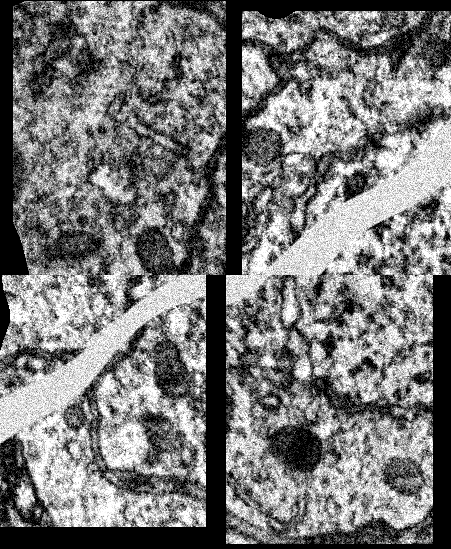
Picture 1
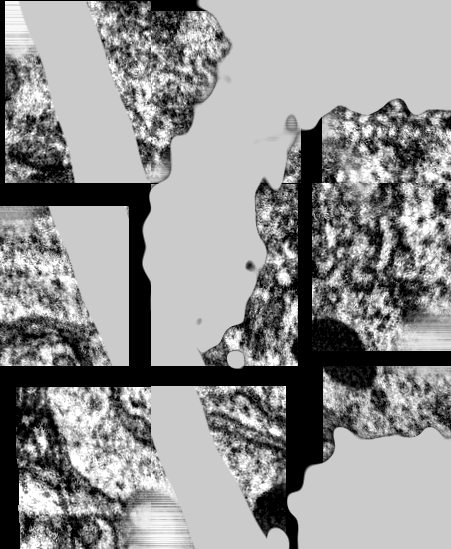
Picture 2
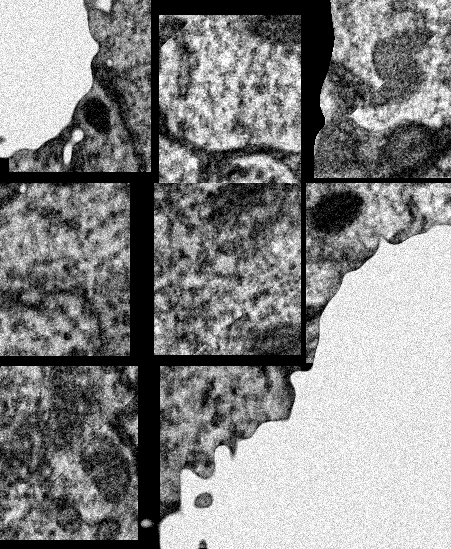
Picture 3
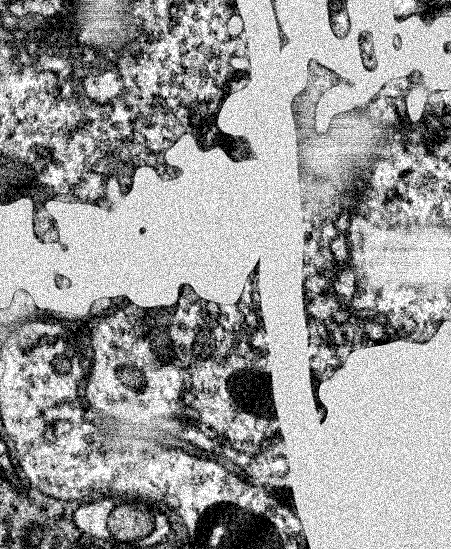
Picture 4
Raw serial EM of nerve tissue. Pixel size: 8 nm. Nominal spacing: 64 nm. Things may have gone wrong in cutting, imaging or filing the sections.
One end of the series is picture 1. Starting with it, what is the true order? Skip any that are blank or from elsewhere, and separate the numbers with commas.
1, 2, 4, 3

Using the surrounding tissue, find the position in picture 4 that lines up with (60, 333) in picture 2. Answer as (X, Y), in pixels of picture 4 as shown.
(58, 330)

